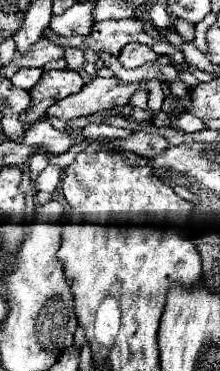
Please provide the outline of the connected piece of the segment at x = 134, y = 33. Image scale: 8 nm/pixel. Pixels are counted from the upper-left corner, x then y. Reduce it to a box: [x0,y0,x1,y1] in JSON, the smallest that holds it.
[85,19,155,55]

